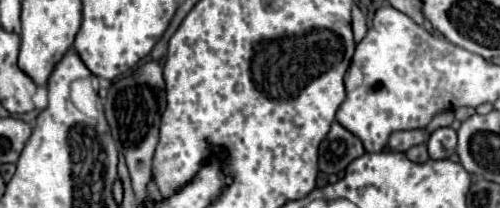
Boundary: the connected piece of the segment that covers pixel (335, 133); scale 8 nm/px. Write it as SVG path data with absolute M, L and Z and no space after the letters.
M333 122L329 134L319 146L319 170L325 174L339 174L361 154L365 154L363 142L339 122Z

